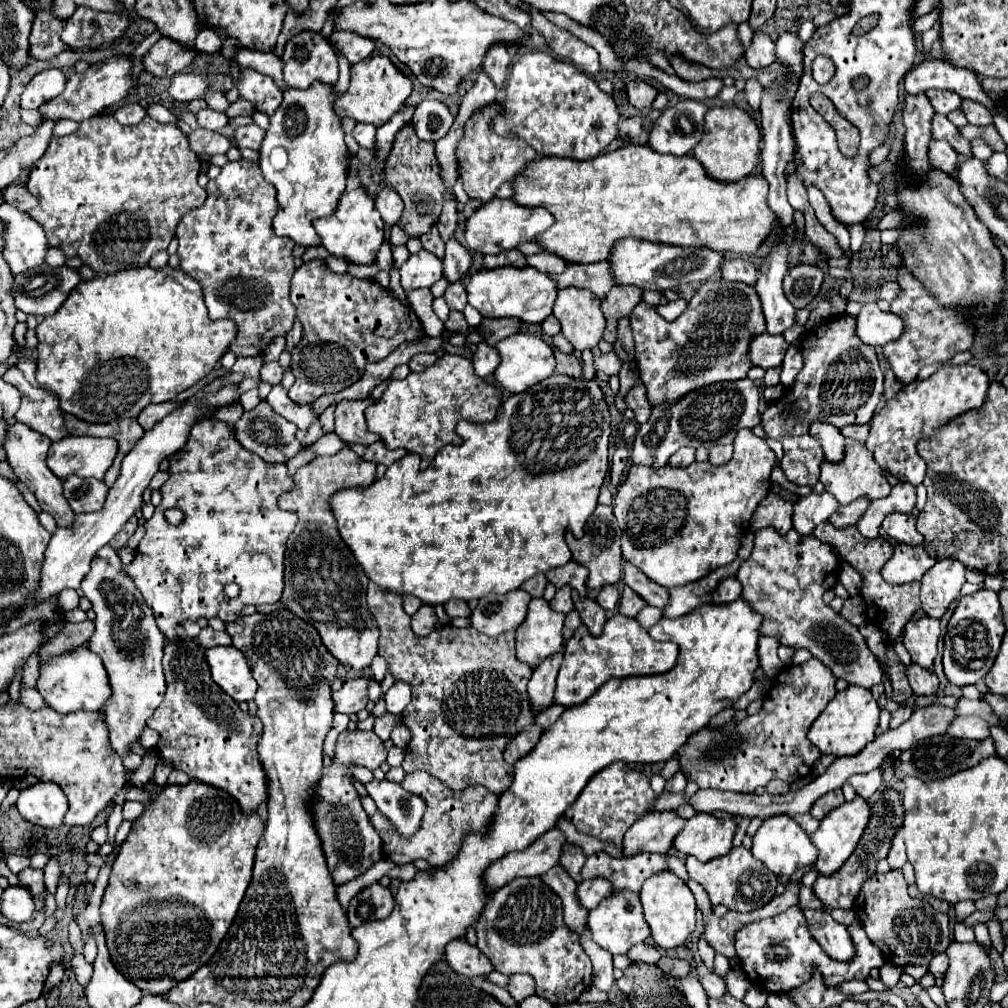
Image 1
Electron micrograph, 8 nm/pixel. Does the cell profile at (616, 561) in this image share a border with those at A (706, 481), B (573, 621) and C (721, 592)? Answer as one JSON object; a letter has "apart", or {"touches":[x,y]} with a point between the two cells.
{"A":{"touches":[621,531]},"B":"apart","C":"apart"}

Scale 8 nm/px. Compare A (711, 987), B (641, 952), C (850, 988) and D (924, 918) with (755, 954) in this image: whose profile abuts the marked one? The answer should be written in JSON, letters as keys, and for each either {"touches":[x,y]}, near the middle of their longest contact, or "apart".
{"A":"apart","B":"apart","C":{"touches":[849,980]},"D":{"touches":[869,938]}}

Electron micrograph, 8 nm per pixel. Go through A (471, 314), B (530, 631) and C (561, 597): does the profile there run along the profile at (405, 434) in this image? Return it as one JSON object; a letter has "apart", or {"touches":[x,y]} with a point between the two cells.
{"A":"apart","B":"apart","C":"apart"}

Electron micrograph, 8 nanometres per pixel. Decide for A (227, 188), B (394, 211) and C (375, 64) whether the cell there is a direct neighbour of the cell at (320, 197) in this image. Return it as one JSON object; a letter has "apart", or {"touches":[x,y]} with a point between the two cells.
{"A":{"touches":[277,203]},"B":"apart","C":{"touches":[335,110]}}

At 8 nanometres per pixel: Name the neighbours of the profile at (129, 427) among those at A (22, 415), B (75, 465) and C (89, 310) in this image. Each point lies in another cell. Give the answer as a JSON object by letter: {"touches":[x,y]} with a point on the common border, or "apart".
{"A":{"touches":[64,422]},"B":{"touches":[101,436]},"C":{"touches":[96,422]}}

